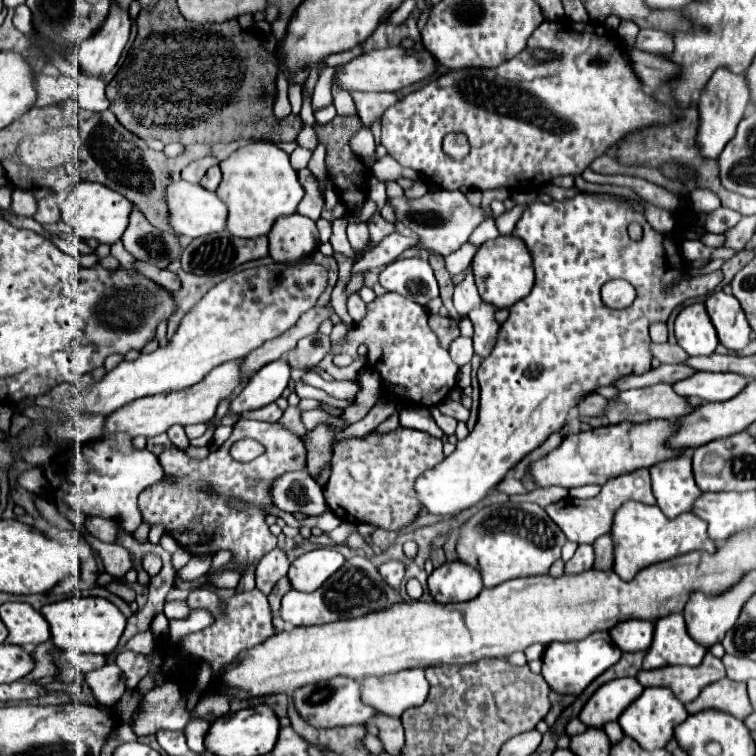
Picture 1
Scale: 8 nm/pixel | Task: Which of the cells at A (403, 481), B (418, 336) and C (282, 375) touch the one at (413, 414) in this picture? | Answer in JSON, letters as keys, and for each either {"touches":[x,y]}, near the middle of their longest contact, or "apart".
{"A":{"touches":[422,430]},"B":{"touches":[418,405]},"C":"apart"}

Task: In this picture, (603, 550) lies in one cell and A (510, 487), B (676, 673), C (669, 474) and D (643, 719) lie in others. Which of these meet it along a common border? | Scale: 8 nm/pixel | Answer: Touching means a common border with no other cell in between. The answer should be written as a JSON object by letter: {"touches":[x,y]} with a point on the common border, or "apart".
{"A":"apart","B":"apart","C":"apart","D":"apart"}

